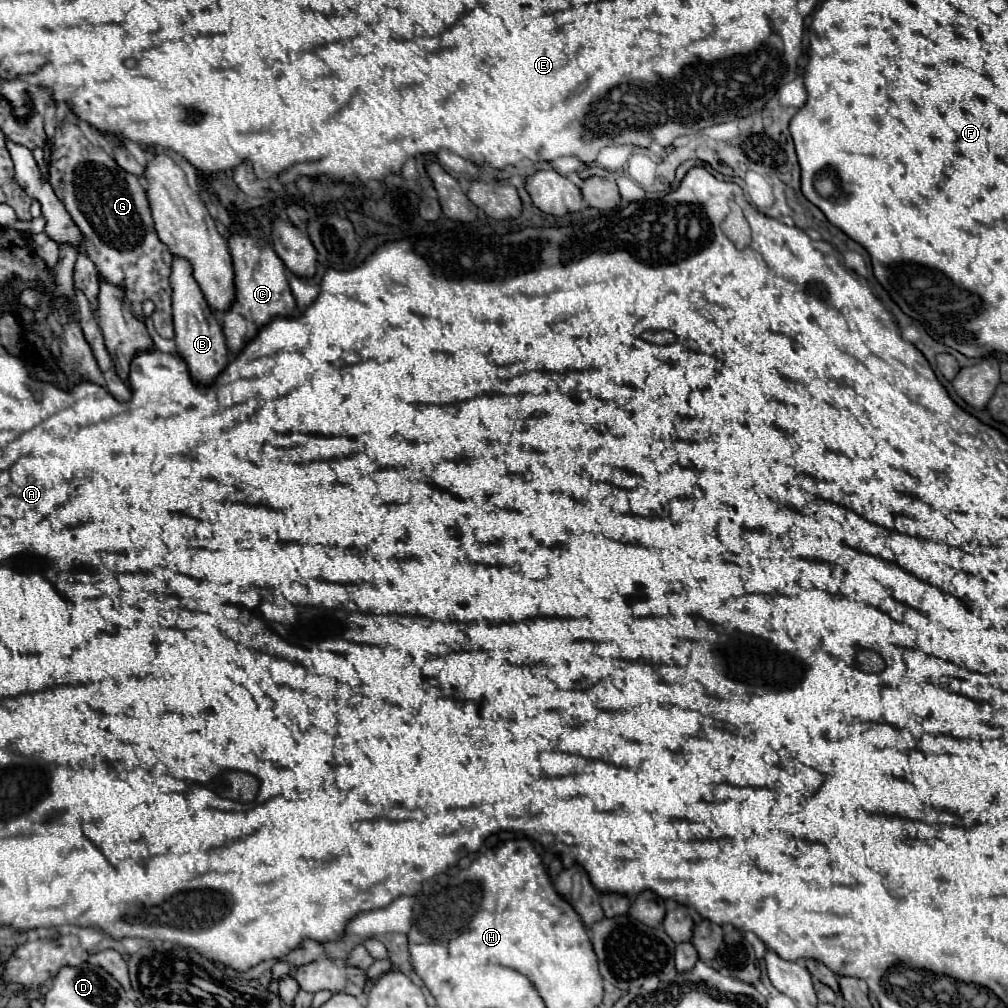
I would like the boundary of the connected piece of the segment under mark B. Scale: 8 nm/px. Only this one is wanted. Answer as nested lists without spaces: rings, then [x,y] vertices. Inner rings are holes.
[[[174,257],[170,285],[172,285],[174,331],[176,331],[178,353],[186,359],[194,381],[198,381],[200,385],[208,385],[228,365],[228,349],[226,349],[226,339],[224,339],[222,327],[218,323],[218,315],[210,309],[196,279],[192,277],[192,267],[190,267],[188,259]]]

